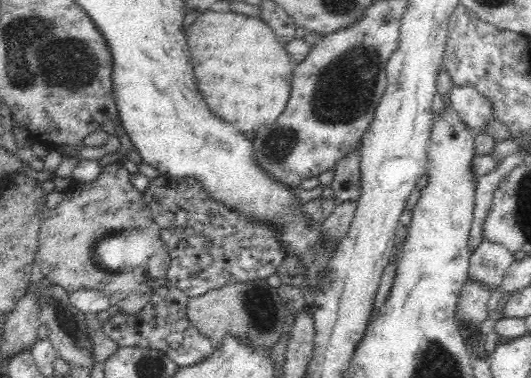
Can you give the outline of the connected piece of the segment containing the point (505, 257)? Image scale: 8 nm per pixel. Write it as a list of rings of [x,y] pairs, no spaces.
[[[483,237],[482,243],[471,255],[469,261],[468,278],[495,291],[501,288],[502,279],[515,258],[514,254],[510,253],[510,250],[506,250],[504,246],[486,242]]]

